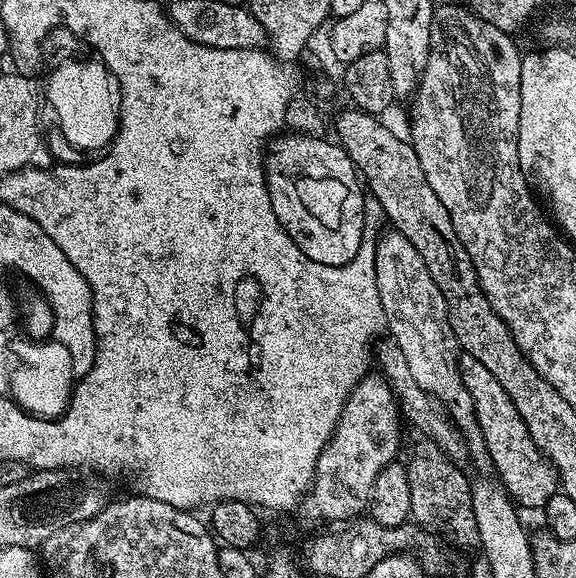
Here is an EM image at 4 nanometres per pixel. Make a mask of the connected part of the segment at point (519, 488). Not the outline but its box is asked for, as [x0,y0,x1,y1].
[460,355,558,510]

